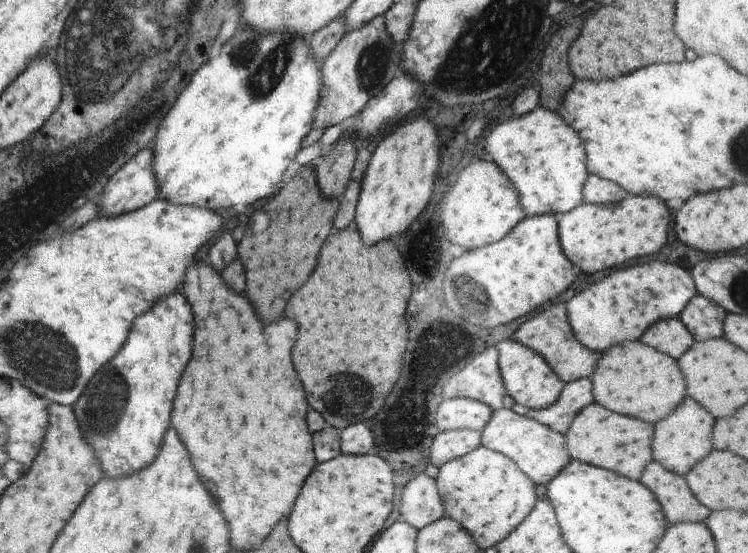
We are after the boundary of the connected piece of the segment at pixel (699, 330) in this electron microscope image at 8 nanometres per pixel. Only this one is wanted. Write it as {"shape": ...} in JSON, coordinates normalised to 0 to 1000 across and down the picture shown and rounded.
{"shape":[[[928,533],[912,559],[908,577],[930,617],[968,609],[967,582],[972,564],[955,542]]]}

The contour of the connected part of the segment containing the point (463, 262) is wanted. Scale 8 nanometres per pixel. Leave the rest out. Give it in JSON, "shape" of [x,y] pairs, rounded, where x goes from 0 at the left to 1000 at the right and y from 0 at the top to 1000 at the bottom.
{"shape":[[[739,387],[702,391],[701,398],[693,401],[682,416],[682,423],[676,423],[676,430],[671,430],[668,438],[620,456],[615,467],[607,467],[596,492],[594,510],[594,539],[599,557],[623,582],[636,586],[642,593],[666,593],[684,582],[687,575],[698,575],[731,546],[739,546],[741,539],[757,526],[771,499],[770,488],[765,488],[767,479],[751,456],[745,396],[746,392]]]}

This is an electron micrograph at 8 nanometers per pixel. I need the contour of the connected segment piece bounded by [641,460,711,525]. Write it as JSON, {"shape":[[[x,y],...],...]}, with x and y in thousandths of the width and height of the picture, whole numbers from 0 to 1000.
{"shape":[[[877,834],[864,841],[858,872],[885,913],[893,948],[941,946],[951,922],[925,893],[917,866],[885,846]]]}

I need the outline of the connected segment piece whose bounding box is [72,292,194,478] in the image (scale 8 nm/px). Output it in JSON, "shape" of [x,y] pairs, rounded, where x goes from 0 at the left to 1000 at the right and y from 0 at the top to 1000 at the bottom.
{"shape":[[[230,532],[222,542],[211,542],[201,564],[184,571],[179,586],[174,590],[174,604],[158,644],[152,651],[144,651],[120,687],[110,716],[98,731],[96,741],[108,774],[111,794],[126,807],[126,817],[142,850],[144,861],[168,861],[174,854],[182,854],[193,843],[198,843],[206,825],[214,814],[217,792],[222,774],[227,770],[227,741],[230,723],[235,720],[235,702],[241,691],[241,680],[254,651],[257,640],[257,590],[259,575],[254,564],[254,550],[243,532]]]}

